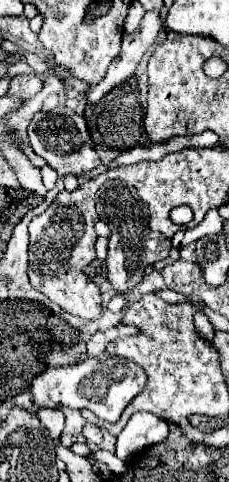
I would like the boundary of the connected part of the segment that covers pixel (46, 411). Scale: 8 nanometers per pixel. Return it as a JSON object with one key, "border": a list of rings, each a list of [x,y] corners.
{"border":[[[41,408],[41,410],[37,412],[37,416],[39,416],[41,424],[49,430],[49,436],[53,438],[55,448],[61,450],[61,442],[59,442],[59,438],[61,438],[63,426],[65,426],[65,416],[63,416],[63,412],[59,412],[57,408]]]}

